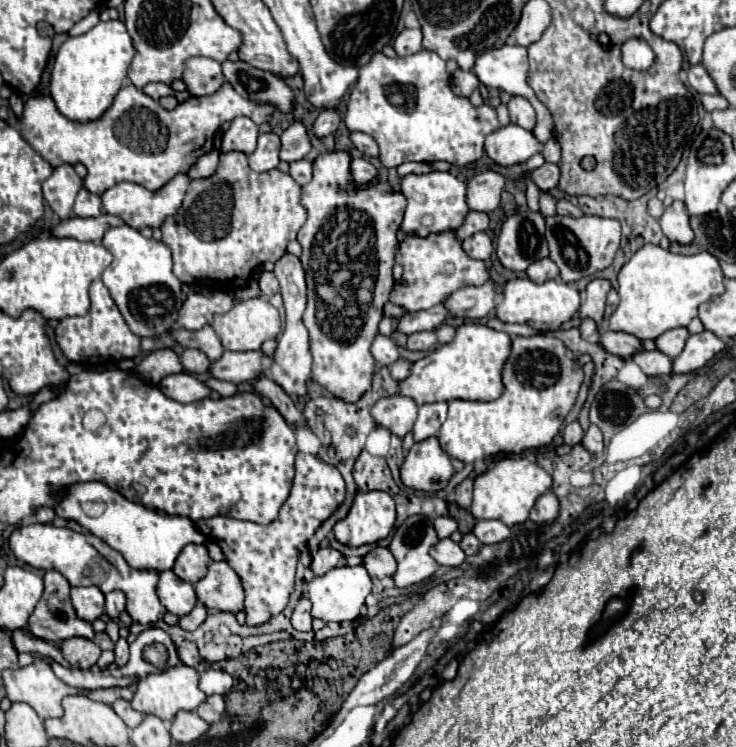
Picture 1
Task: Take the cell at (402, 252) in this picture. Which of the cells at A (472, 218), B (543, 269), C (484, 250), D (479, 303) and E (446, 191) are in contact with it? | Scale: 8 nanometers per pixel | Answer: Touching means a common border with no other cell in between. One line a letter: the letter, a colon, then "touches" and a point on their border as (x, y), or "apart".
A: touches (458, 236)
B: apart
C: touches (470, 255)
D: touches (464, 287)
E: touches (430, 233)

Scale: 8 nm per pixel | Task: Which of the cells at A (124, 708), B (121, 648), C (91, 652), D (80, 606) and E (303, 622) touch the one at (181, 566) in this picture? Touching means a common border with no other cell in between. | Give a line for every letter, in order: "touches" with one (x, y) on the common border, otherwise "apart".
A: apart
B: apart
C: apart
D: apart
E: apart

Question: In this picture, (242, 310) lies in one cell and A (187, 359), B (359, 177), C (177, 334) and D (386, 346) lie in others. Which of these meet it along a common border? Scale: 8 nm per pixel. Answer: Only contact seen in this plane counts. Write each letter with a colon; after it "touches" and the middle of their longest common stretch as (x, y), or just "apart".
A: apart
B: apart
C: touches (217, 336)
D: apart

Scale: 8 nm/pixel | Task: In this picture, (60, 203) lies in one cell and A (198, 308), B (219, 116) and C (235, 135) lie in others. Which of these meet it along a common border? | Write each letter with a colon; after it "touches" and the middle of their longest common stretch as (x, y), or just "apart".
A: apart
B: touches (63, 163)
C: apart

